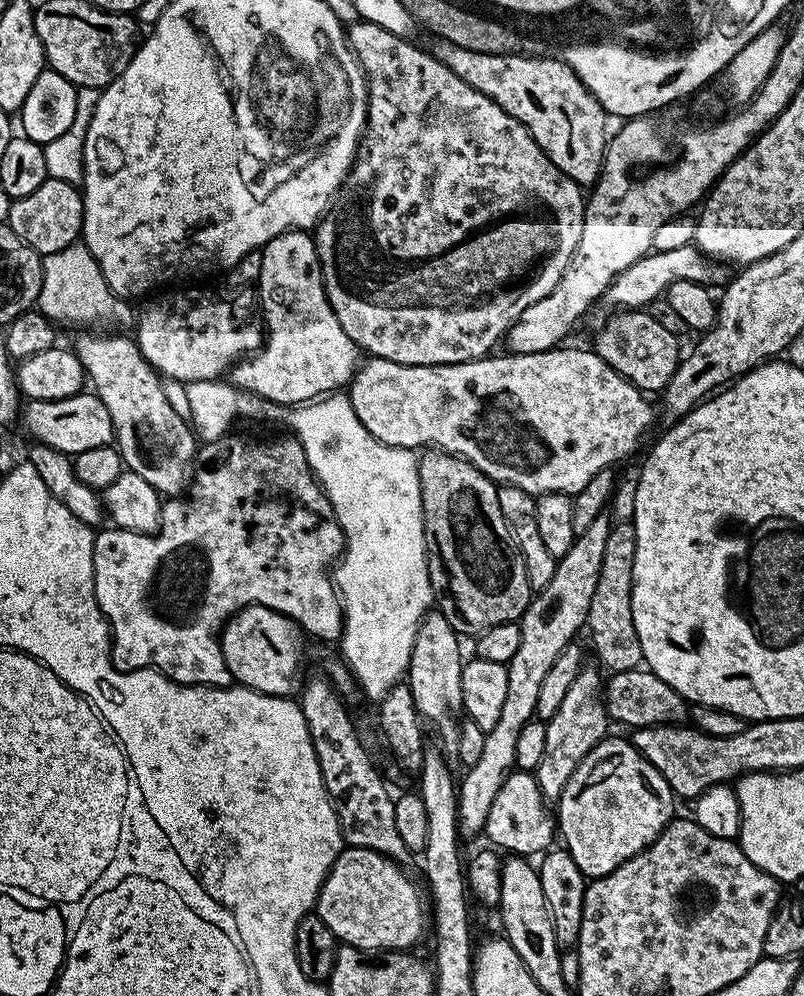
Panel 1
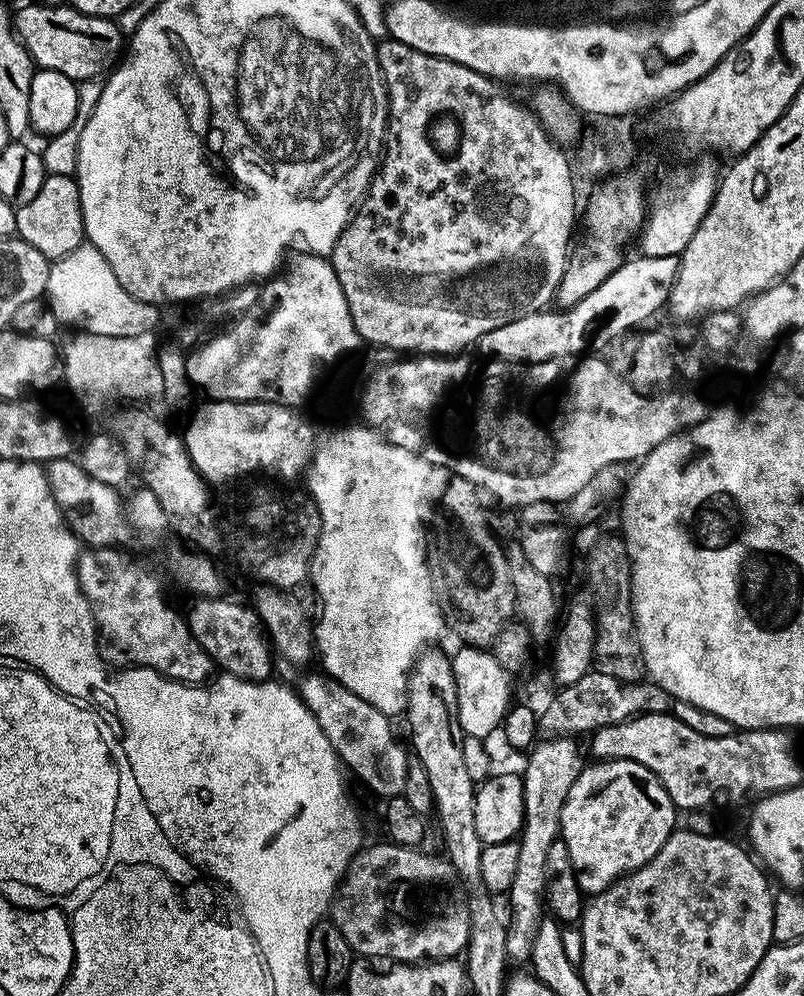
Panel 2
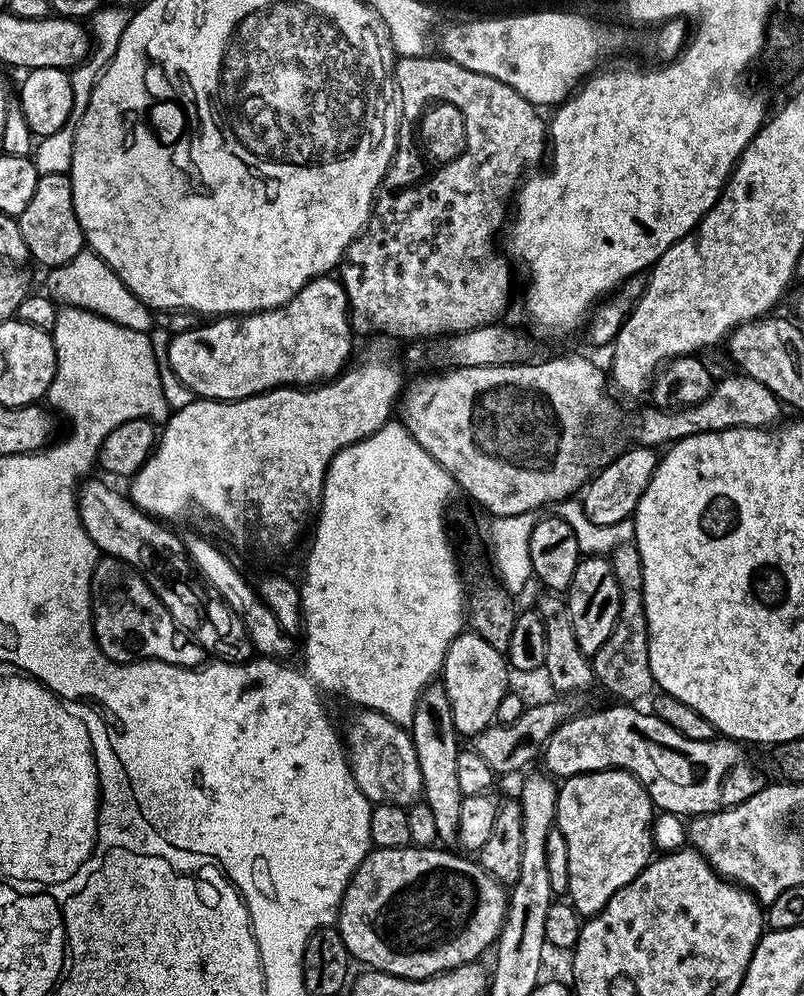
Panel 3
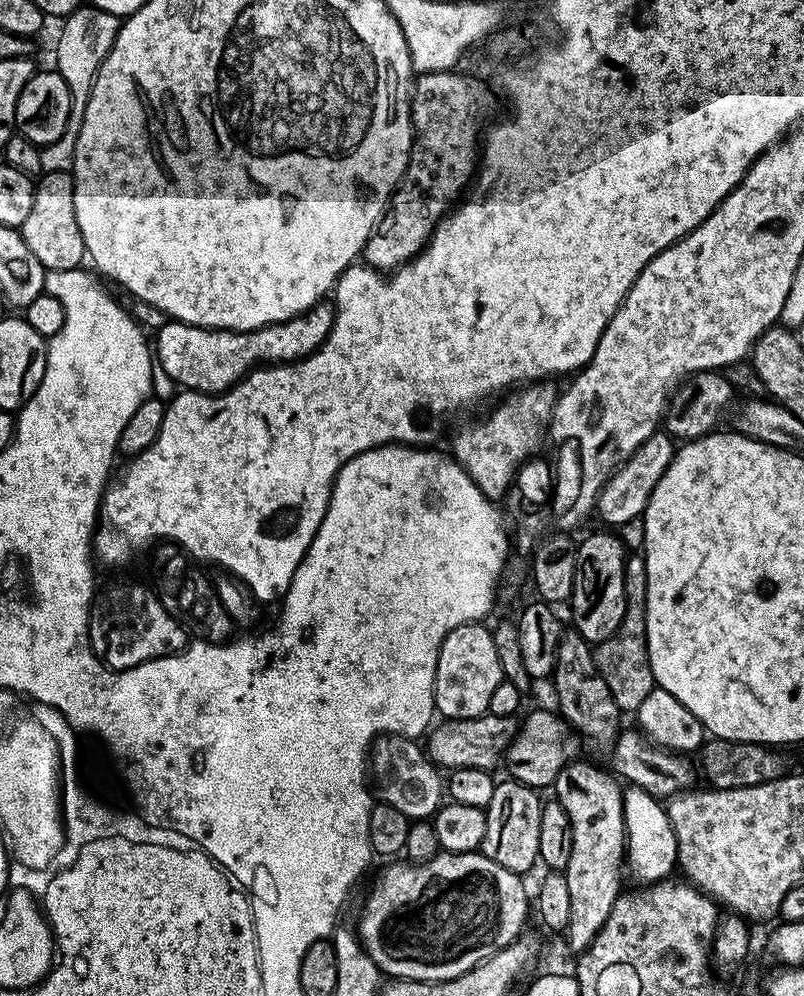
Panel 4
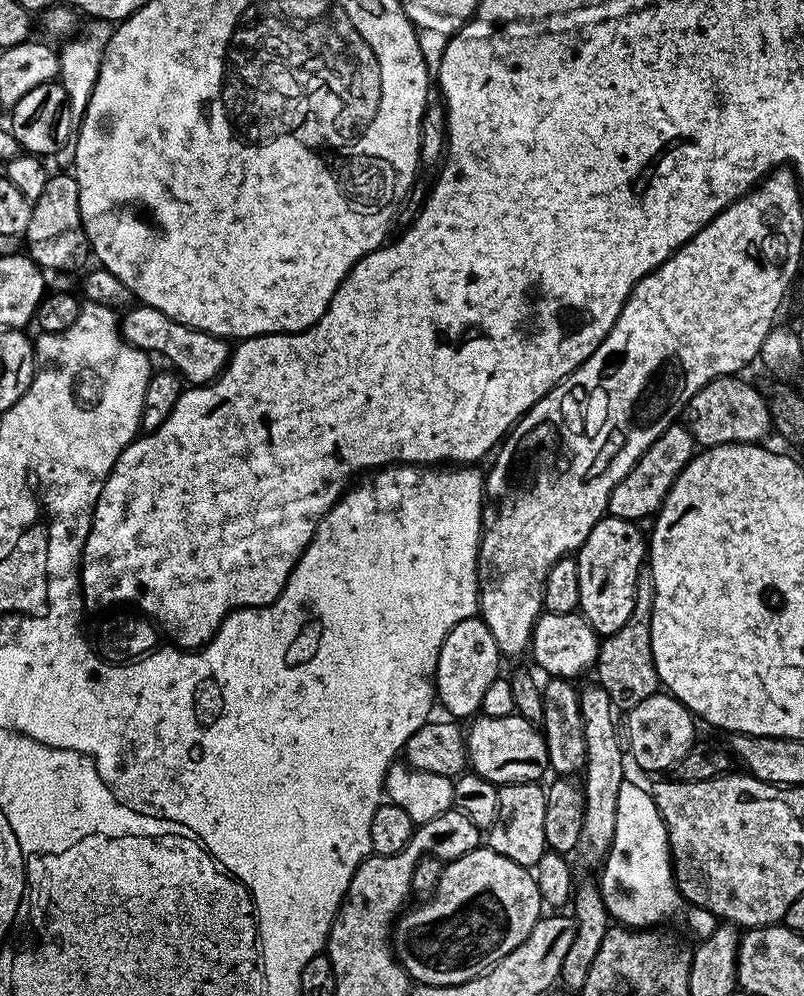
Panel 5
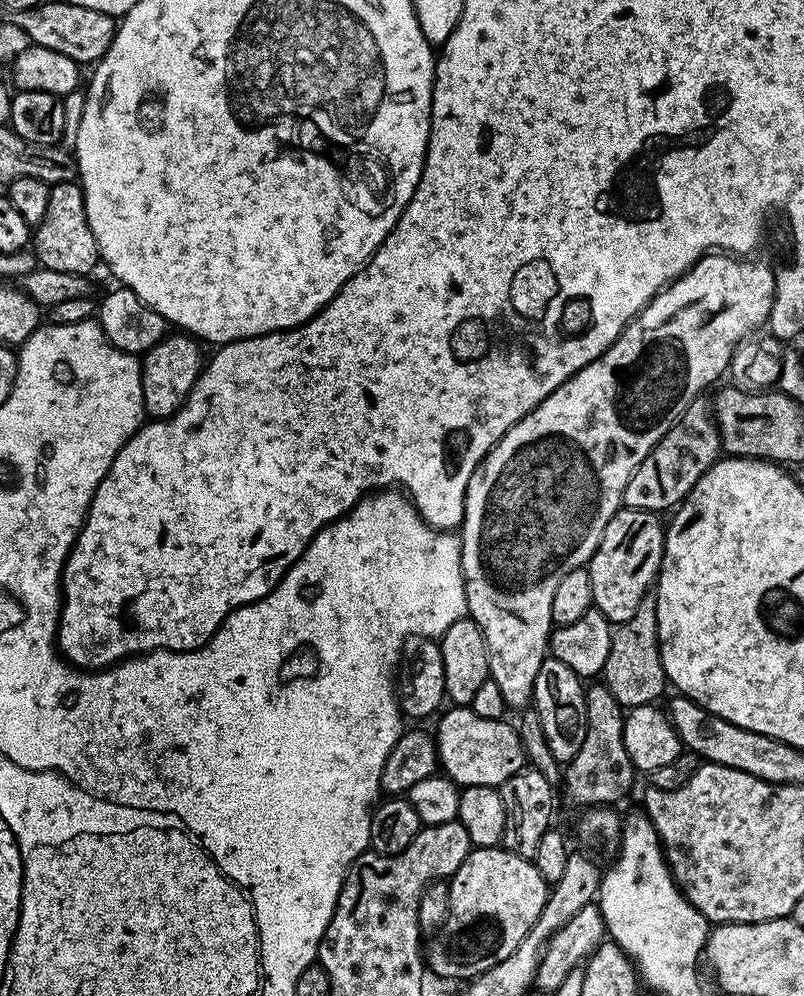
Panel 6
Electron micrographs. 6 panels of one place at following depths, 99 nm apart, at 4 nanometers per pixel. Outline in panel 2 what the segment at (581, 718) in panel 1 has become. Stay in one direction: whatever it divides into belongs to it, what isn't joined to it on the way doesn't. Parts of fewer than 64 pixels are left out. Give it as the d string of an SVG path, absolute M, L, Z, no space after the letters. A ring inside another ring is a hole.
M553 736L544 738L539 741L527 753L528 765L522 771L522 779L524 782L524 825L520 828L518 843L518 867L514 874L514 886L510 886L510 890L506 893L508 900L508 908L512 913L506 916L506 954L508 960L527 961L532 955L532 935L536 932L536 928L542 919L542 913L546 908L546 889L548 887L548 879L546 878L546 853L550 851L550 846L554 846L554 842L560 836L560 815L562 814L562 806L566 802L566 794L570 794L570 786L574 786L574 782L578 778L582 761L580 761L580 748L576 745L577 741L571 736Z

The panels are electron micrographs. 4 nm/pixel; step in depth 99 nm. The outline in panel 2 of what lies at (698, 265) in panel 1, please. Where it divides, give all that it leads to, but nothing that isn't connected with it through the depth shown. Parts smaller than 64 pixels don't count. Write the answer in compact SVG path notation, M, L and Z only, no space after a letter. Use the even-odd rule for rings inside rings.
M636 254L636 257L625 259L623 264L618 266L618 270L614 270L614 274L610 274L610 278L606 278L606 282L602 282L602 286L596 287L594 290L590 290L590 294L586 294L586 298L582 298L575 304L574 306L570 306L569 308L560 308L559 310L555 310L556 312L552 312L553 310L541 310L538 312L531 312L530 314L526 314L522 318L518 318L514 322L506 322L506 326L498 326L498 330L490 330L490 334L486 334L480 340L478 345L479 351L482 350L485 352L485 357L495 358L500 362L507 362L509 364L537 364L538 362L546 362L547 360L558 360L561 362L567 361L567 356L572 356L571 358L580 358L585 354L600 354L604 347L607 346L611 340L616 340L619 336L624 336L627 334L631 328L639 329L641 326L639 324L644 324L648 319L651 318L652 315L655 314L656 311L663 309L665 304L668 301L668 291L672 288L672 282L676 277L676 266L678 260L677 257L674 256L646 256L643 254Z

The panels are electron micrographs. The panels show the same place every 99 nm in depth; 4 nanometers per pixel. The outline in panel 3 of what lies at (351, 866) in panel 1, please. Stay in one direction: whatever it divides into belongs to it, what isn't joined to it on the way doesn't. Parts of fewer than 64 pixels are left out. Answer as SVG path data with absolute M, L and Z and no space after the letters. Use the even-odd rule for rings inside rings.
M440 846L373 847L357 866L340 903L338 927L349 957L353 961L361 960L369 969L407 980L425 980L427 976L479 961L480 955L487 948L489 951L500 936L508 912L508 898L505 885L498 883L480 863L459 855Z

